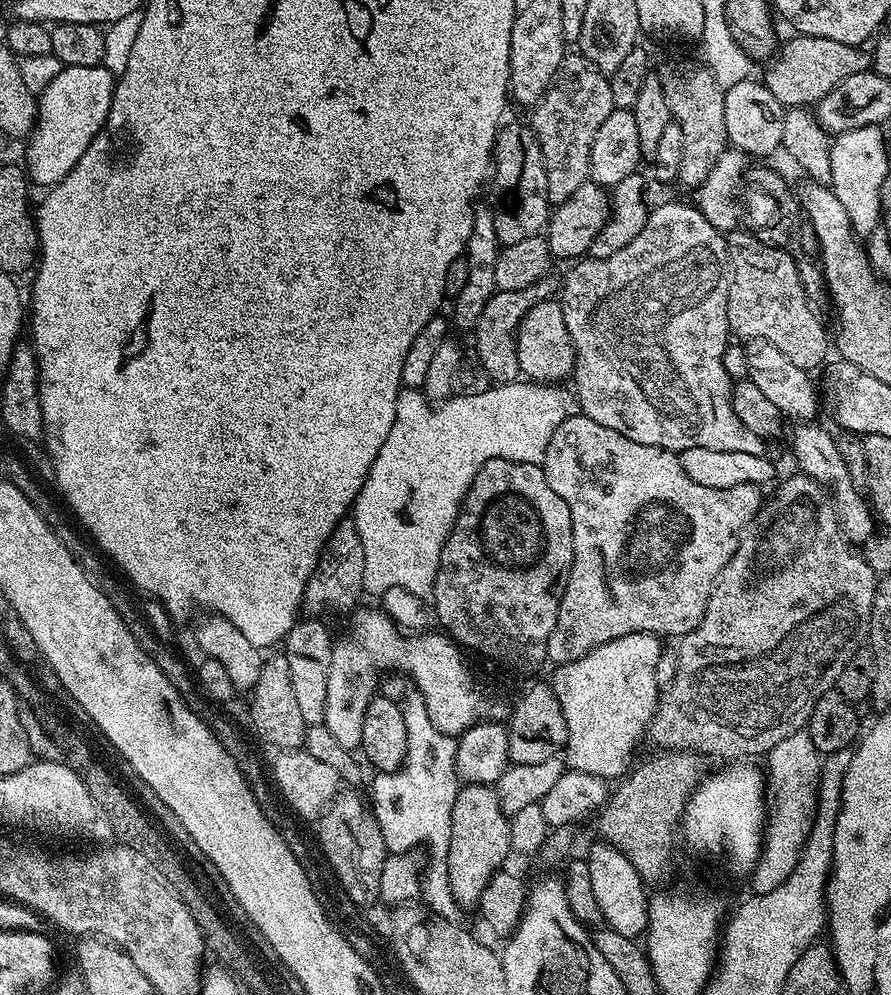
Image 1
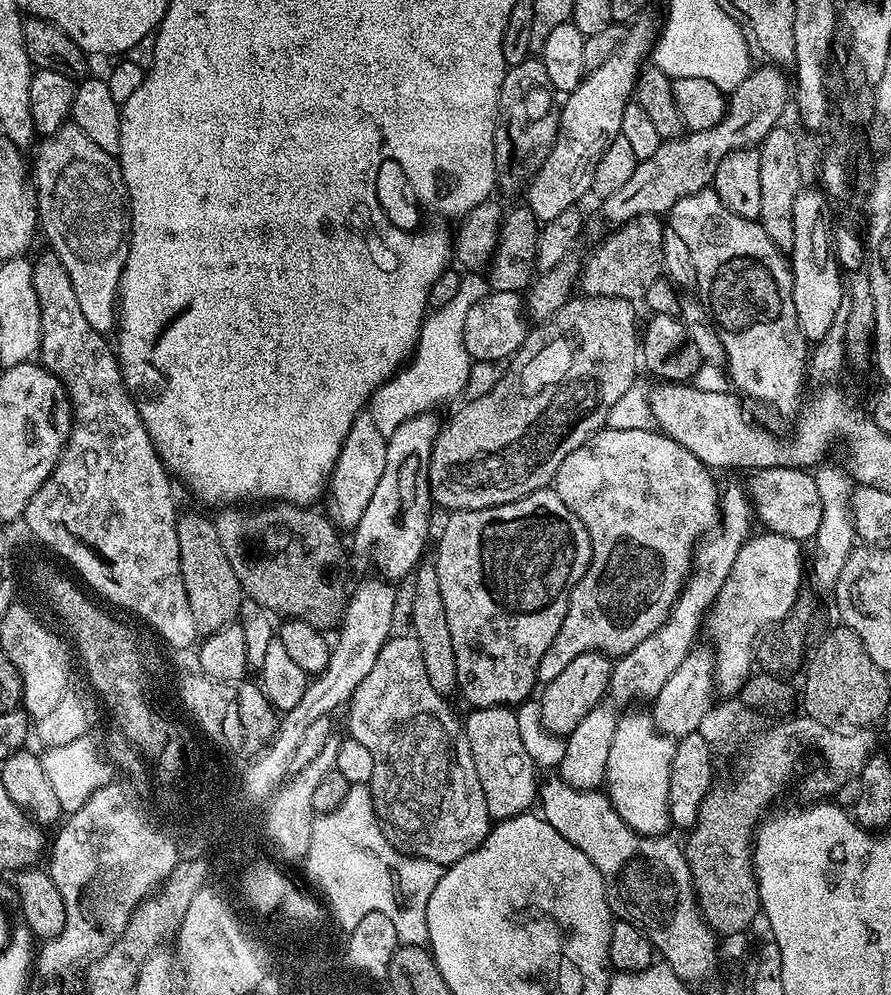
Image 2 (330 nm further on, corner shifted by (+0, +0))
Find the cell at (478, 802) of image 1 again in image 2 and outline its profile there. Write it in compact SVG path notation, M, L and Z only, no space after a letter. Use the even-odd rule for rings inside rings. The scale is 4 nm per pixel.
M508 706L472 708L462 723L466 742L474 754L474 770L478 770L478 782L482 782L482 794L486 794L486 810L493 821L509 820L525 815L528 808L538 800L538 769L535 762L526 754L522 737L518 735L518 718Z

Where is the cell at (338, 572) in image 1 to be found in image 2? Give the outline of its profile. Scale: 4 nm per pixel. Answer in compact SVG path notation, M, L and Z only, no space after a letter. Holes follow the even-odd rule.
M360 411L354 418L354 426L350 426L346 442L342 444L330 481L330 496L332 492L336 502L335 519L341 529L356 528L366 506L370 506L370 498L374 498L374 489L386 470L387 445L388 437L382 434L382 430L378 430L378 422L374 422L371 411Z

